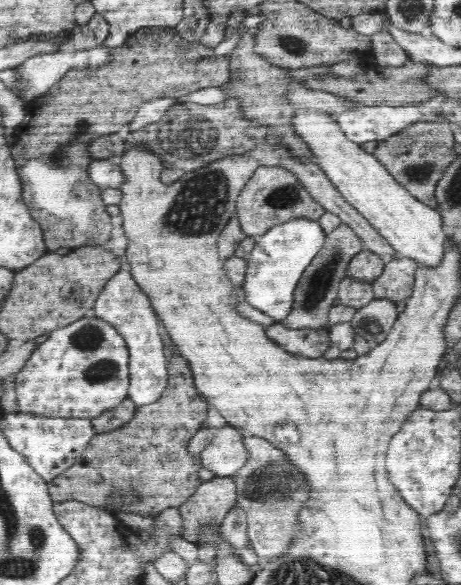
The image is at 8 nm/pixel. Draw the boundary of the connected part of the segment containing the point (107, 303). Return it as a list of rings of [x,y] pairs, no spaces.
[[[112,214],[111,237],[102,247],[120,256],[120,270],[106,283],[100,291],[91,315],[98,320],[111,324],[125,340],[130,354],[129,362],[129,393],[127,398],[133,400],[138,407],[156,402],[167,387],[168,371],[164,344],[158,331],[158,320],[154,308],[150,304],[148,295],[136,283],[130,270],[130,263],[124,259],[124,250],[128,246],[128,239],[124,236],[123,217],[121,214]]]

